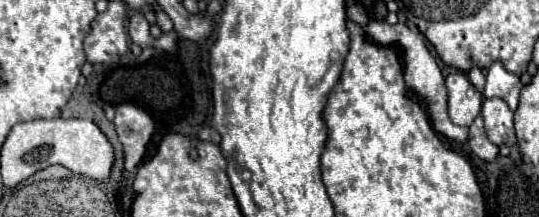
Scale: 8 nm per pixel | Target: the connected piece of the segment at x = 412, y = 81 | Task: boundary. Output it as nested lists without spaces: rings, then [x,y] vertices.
[[[373,21],[369,25],[365,25],[365,31],[369,33],[369,37],[373,37],[377,43],[395,43],[395,47],[399,47],[399,51],[403,51],[403,71],[405,71],[405,83],[409,89],[417,91],[425,103],[427,103],[427,109],[429,109],[429,115],[431,115],[431,121],[433,121],[433,127],[443,133],[445,137],[449,139],[455,139],[455,141],[467,141],[467,135],[469,135],[469,129],[467,127],[459,127],[455,125],[449,115],[447,115],[447,89],[445,89],[445,79],[441,75],[441,69],[435,61],[435,57],[429,53],[429,49],[425,47],[425,41],[419,33],[411,31],[405,23],[397,23],[397,25],[387,25],[383,21]]]

